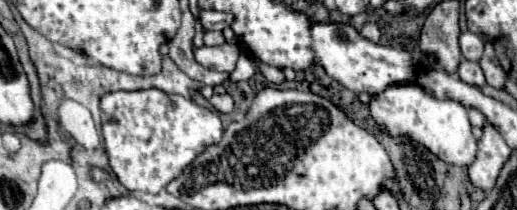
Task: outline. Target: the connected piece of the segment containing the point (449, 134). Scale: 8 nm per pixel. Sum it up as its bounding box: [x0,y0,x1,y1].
[369,84,477,166]

